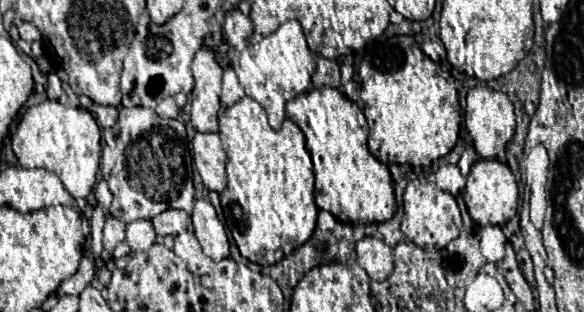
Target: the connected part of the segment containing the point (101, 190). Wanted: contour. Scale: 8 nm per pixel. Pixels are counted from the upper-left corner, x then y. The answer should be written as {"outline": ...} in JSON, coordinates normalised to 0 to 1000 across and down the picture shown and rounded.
{"outline":[[[178,574],[168,580],[168,593],[164,593],[164,606],[161,606],[161,631],[164,631],[164,651],[178,670],[178,683],[185,683],[185,663],[188,663],[188,651],[192,651],[192,619],[188,619],[185,587],[182,587]]]}

